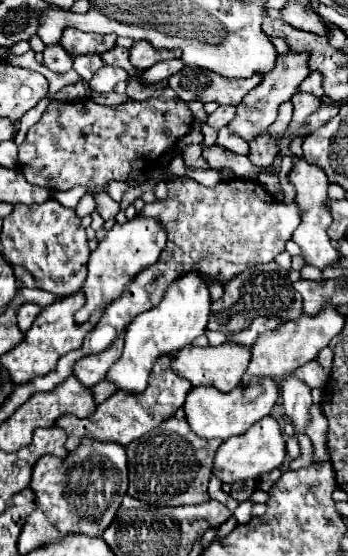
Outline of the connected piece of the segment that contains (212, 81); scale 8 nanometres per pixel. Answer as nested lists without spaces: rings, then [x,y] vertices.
[[[187,65],[183,71],[169,77],[169,87],[183,101],[197,99],[201,103],[215,101],[219,105],[237,107],[245,97],[245,93],[249,93],[261,81],[263,81],[263,75],[251,75],[247,79],[229,79],[207,69]]]

